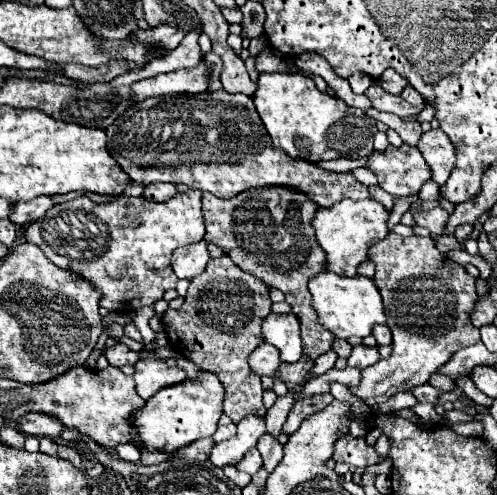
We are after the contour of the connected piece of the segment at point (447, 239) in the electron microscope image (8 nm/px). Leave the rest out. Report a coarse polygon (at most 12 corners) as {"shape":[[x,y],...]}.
{"shape":[[454,235],[439,236],[435,246],[443,254],[453,249],[465,249]]}

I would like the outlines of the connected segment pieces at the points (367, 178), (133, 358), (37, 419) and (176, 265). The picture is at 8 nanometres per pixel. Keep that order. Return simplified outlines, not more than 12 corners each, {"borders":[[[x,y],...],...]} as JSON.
{"borders":[[[367,168],[351,172],[367,187],[378,183],[376,176]],[[124,344],[106,348],[110,366],[136,364],[140,360],[138,352]],[[28,412],[18,430],[28,436],[58,438],[62,424],[48,416]],[[204,240],[180,246],[172,254],[178,278],[192,280],[204,272],[208,256]]]}

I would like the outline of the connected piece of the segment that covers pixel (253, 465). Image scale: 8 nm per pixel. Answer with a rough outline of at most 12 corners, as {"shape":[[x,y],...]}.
{"shape":[[256,448],[248,450],[238,464],[240,472],[256,474],[262,456]]}

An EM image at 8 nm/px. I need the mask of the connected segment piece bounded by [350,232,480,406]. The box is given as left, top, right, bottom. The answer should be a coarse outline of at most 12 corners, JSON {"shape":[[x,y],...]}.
{"shape":[[390,232],[368,258],[392,356],[350,392],[366,406],[426,384],[480,340],[476,280]]}

